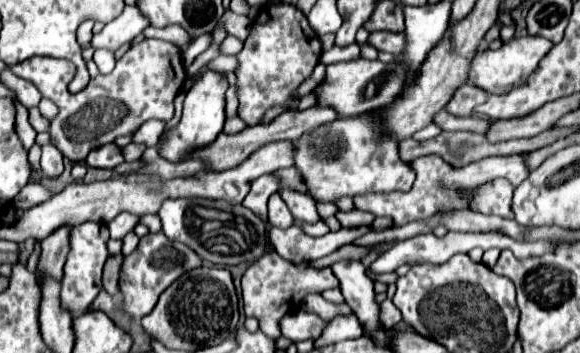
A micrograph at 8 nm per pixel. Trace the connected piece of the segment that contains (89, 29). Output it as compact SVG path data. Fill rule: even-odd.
M87 18L79 28L77 28L77 42L81 44L81 48L87 48L89 46L89 40L93 36L93 20Z

